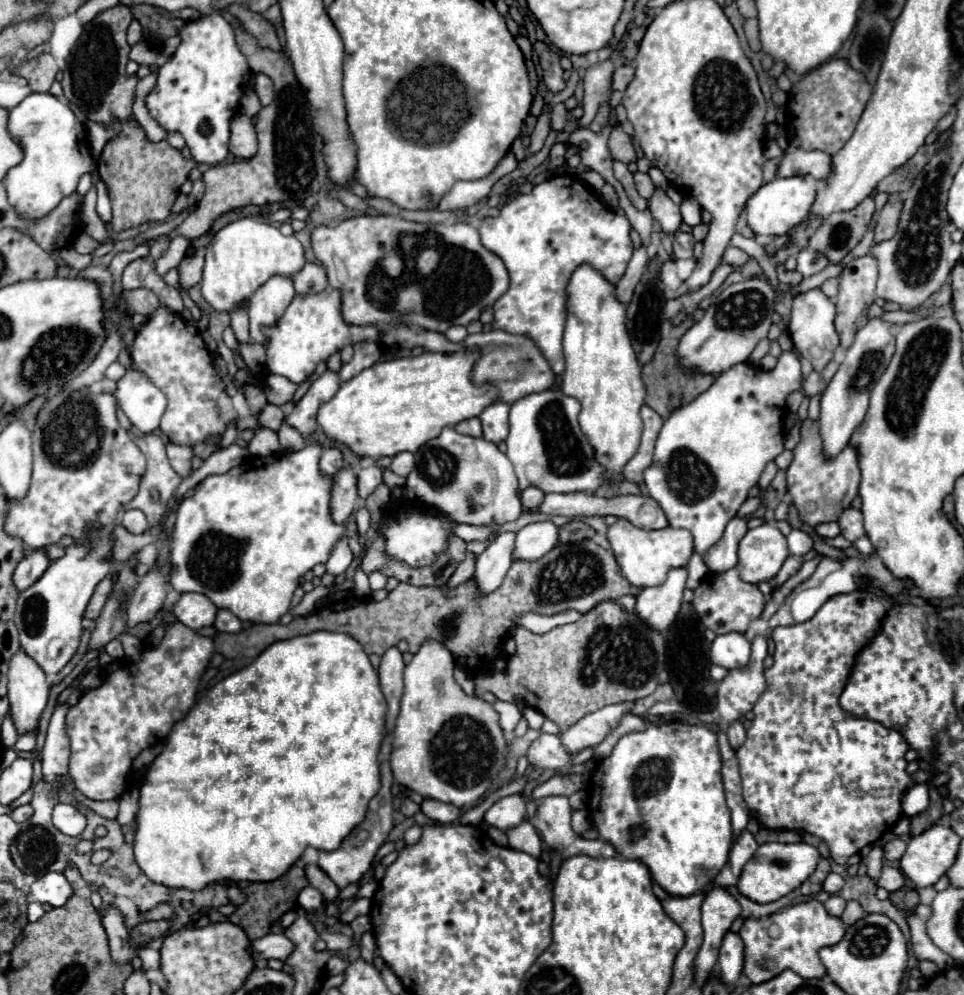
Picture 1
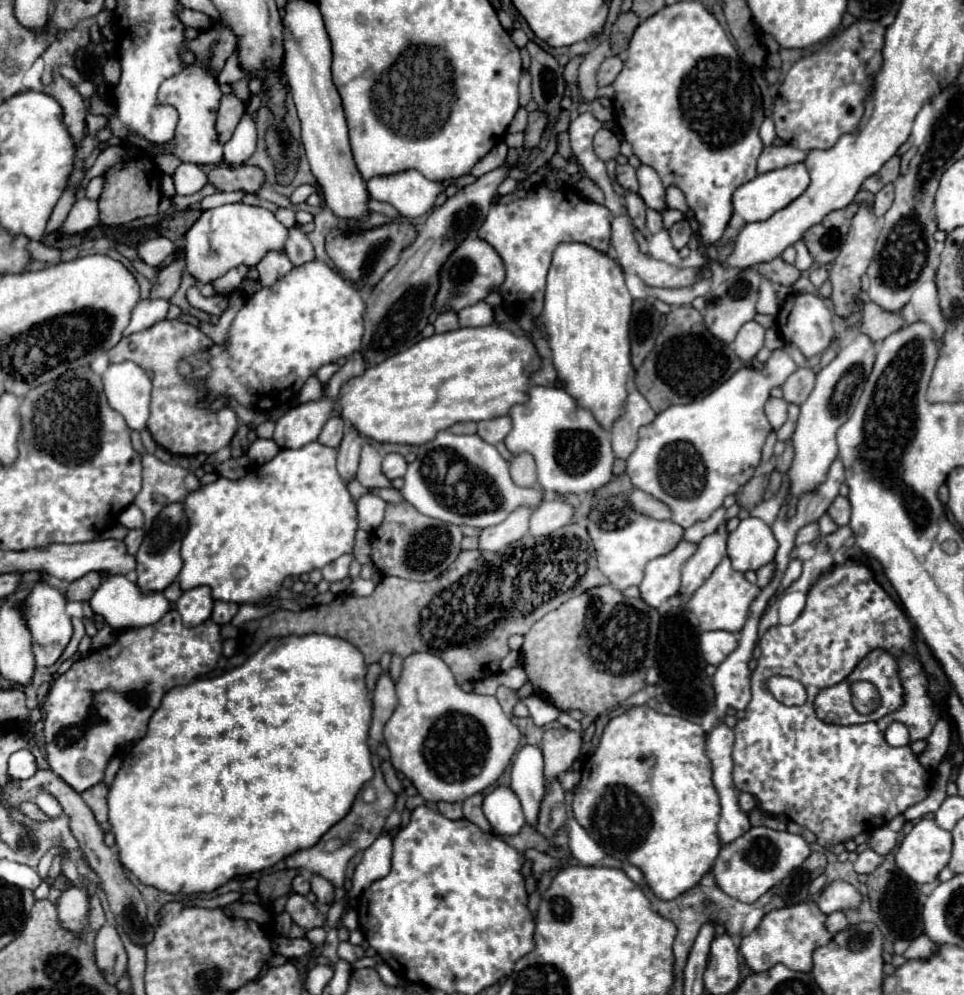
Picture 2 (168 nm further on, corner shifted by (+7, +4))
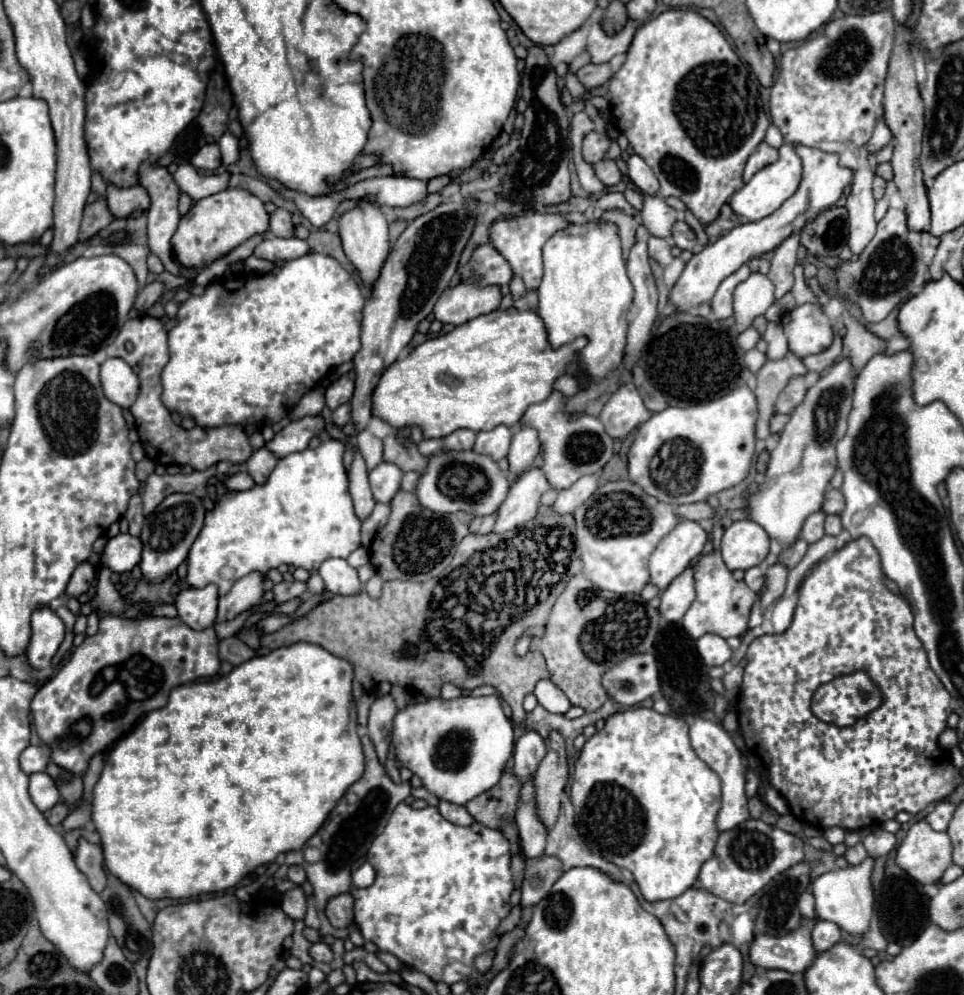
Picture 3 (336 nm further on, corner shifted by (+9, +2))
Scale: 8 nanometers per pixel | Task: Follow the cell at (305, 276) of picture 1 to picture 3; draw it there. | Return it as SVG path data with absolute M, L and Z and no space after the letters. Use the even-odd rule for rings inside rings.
M277 209L273 215L271 215L271 225L269 225L269 229L271 229L271 233L275 235L275 237L283 237L283 239L287 239L287 237L293 237L295 235L295 225L293 225L293 221L291 221L291 213L287 211L287 209Z

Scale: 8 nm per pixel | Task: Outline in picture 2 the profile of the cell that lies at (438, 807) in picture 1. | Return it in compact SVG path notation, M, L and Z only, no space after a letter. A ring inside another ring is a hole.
M441 801L439 803L439 811L447 819L461 819L463 817L463 811L461 811L461 805L459 803L445 803L445 801Z

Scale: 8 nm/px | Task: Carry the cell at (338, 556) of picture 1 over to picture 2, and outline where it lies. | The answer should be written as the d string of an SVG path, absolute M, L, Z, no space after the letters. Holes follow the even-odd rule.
M341 555L339 559L335 559L333 563L329 563L327 567L321 569L323 579L329 581L329 583L343 581L345 577L349 577L349 565L351 565L351 561L353 561L353 555Z

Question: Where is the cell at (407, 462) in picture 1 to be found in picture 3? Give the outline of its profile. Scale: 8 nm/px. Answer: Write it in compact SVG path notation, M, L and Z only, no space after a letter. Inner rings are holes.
M379 463L371 473L369 473L369 483L375 501L391 501L391 497L399 491L403 471L395 463Z

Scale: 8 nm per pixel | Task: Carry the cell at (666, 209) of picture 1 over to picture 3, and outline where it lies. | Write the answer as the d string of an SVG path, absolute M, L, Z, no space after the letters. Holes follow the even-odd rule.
M631 155L627 161L627 175L629 179L645 193L645 195L657 195L659 191L659 181L655 177L655 173L651 171L651 167L639 157L639 155Z

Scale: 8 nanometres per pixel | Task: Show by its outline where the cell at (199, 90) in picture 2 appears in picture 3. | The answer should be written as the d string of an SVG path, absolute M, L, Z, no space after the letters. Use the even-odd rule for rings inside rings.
M207 143L203 145L193 157L191 157L191 165L197 169L205 169L205 171L213 171L221 165L221 153L219 153L219 145L217 143Z

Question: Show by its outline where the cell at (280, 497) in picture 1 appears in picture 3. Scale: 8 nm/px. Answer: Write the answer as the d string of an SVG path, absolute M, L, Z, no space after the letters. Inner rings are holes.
M321 435L321 443L319 447L315 449L305 449L305 451L299 451L299 453L291 453L283 459L277 461L273 473L269 475L267 483L263 485L255 485L253 489L249 491L227 491L225 495L217 497L217 503L211 511L205 513L205 525L201 529L201 533L197 535L195 543L191 545L191 551L189 551L189 557L187 557L187 585L189 587L195 587L195 589L201 589L209 583L217 585L219 587L219 597L227 595L229 589L235 585L235 581L239 581L241 577L253 573L253 571L259 571L263 577L271 571L271 569L277 569L279 565L291 565L291 567L303 567L307 571L317 571L321 567L321 563L325 559L331 559L331 557L347 557L351 551L355 551L359 545L361 545L361 535L359 535L359 529L361 529L361 521L359 517L355 515L353 511L353 499L349 495L349 481L347 481L347 471L343 467L343 453L345 453L345 445L341 441L335 441L331 439L329 435Z

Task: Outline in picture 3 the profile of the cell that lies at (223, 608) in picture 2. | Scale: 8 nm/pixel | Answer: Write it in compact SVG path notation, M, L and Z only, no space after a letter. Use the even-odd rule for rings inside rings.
M249 573L239 579L231 591L219 599L217 621L231 621L239 613L247 611L249 605L259 605L263 597L263 577L259 573Z

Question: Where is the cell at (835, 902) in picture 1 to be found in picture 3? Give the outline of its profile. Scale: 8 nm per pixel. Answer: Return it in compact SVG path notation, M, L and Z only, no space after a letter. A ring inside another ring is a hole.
M867 857L861 865L849 865L845 869L833 869L821 877L817 877L811 887L815 895L815 915L819 919L835 921L843 931L851 935L865 935L873 911L873 889L871 889L871 869L873 859Z

